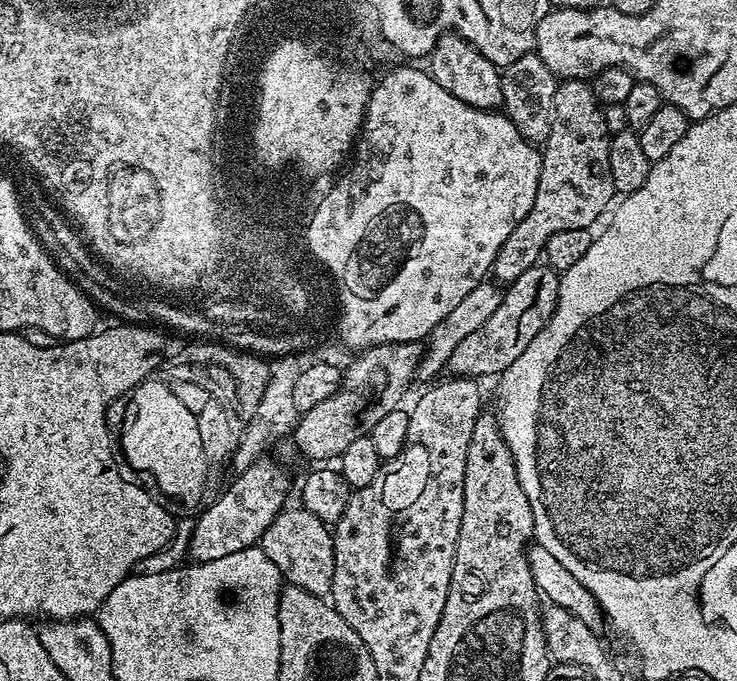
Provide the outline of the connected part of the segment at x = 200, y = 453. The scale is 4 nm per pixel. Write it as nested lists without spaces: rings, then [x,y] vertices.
[[[149,378],[134,388],[129,395],[130,402],[122,424],[122,450],[127,462],[138,472],[150,474],[157,486],[168,496],[188,505],[196,505],[202,498],[208,484],[208,474],[212,467],[206,458],[199,435],[198,416],[172,394],[169,385]]]

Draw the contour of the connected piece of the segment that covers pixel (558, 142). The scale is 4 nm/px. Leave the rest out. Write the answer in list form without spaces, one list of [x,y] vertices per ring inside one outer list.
[[[560,80],[554,93],[554,126],[548,140],[542,144],[534,206],[530,206],[530,214],[514,226],[506,242],[502,242],[502,250],[498,250],[498,258],[492,263],[491,275],[501,285],[511,284],[518,274],[536,265],[544,255],[546,242],[550,242],[554,234],[562,234],[562,230],[591,229],[592,223],[604,211],[609,211],[612,196],[617,195],[611,177],[610,146],[604,108],[597,102],[591,83]]]

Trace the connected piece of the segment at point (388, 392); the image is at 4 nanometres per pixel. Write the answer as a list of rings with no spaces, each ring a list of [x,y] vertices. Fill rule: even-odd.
[[[414,340],[363,349],[355,357],[353,364],[342,372],[340,389],[299,417],[290,435],[297,450],[306,459],[316,460],[312,462],[332,462],[356,439],[371,436],[374,426],[378,426],[378,421],[385,414],[401,407],[400,399],[407,394],[412,379],[417,379],[424,351]]]

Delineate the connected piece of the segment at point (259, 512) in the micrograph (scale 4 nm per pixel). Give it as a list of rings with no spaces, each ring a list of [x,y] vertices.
[[[258,459],[233,477],[232,485],[197,518],[196,529],[191,529],[189,561],[214,562],[214,558],[226,558],[226,554],[257,547],[262,534],[266,534],[266,526],[270,526],[289,503],[288,491],[292,484],[287,470],[276,460]]]

